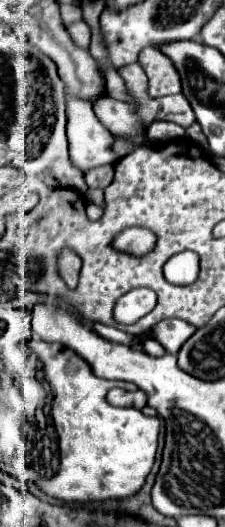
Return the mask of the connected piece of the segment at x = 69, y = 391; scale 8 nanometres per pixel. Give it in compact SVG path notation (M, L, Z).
M30 339L26 345L28 353L40 361L40 369L44 369L44 385L52 389L52 401L48 401L48 421L44 421L44 425L32 425L32 433L28 433L28 453L24 453L28 465L28 481L34 481L46 495L56 497L64 503L102 501L136 493L144 485L144 477L150 473L156 461L160 419L146 417L142 411L132 407L112 407L106 401L106 393L112 387L132 387L132 391L138 387L134 383L96 377L80 355L60 343Z

